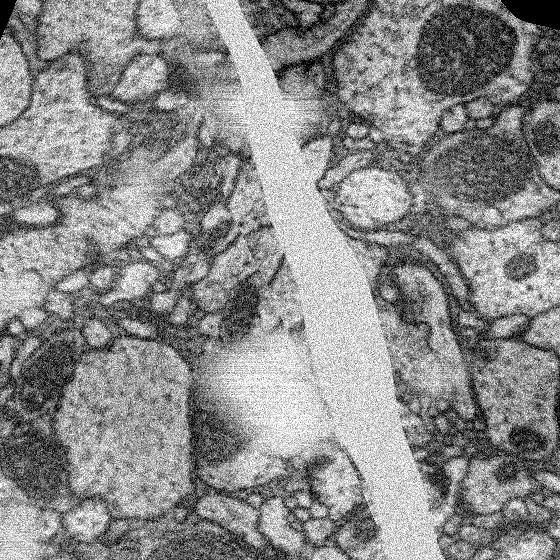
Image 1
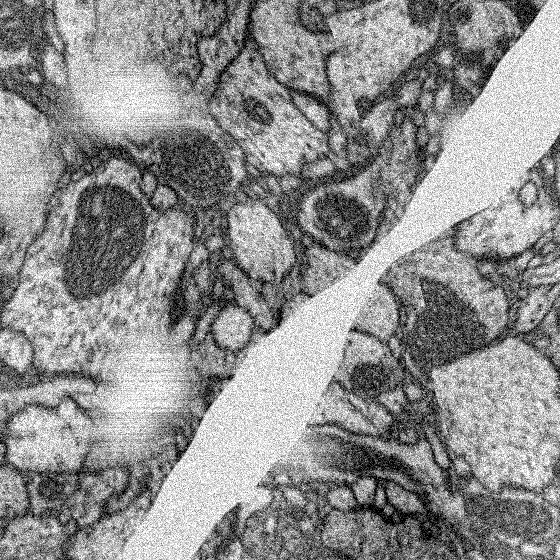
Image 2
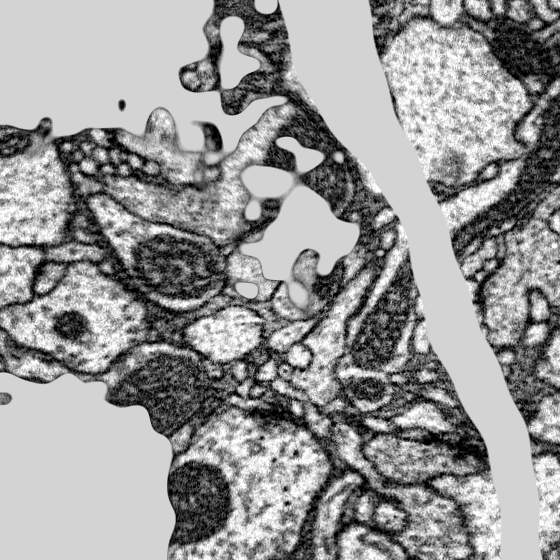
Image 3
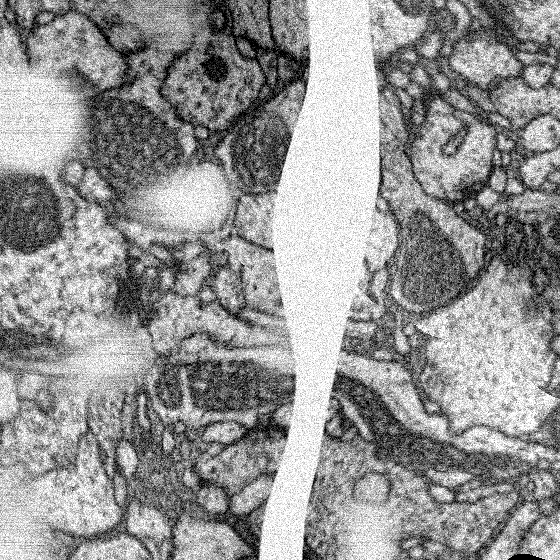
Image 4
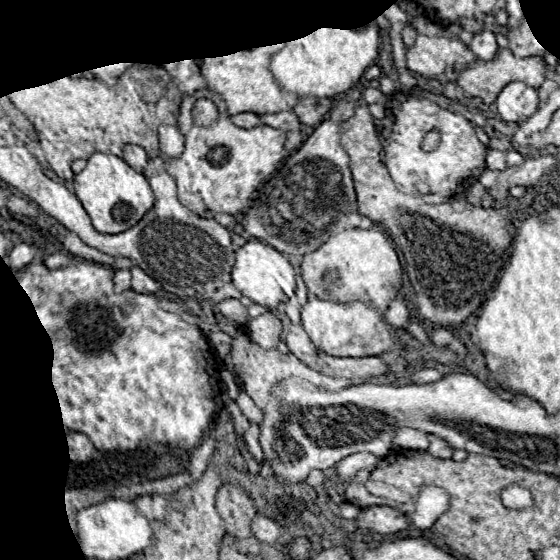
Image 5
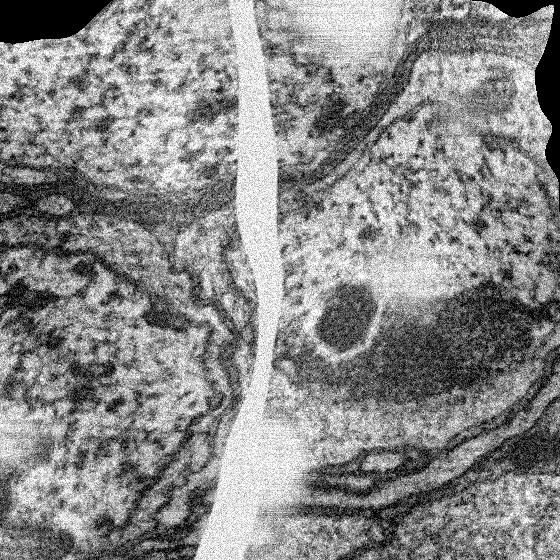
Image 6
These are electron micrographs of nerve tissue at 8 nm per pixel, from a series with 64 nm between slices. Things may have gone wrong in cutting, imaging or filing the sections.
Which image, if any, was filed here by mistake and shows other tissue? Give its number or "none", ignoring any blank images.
6

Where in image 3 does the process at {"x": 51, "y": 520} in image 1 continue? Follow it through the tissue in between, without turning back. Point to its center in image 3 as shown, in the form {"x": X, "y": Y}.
{"x": 500, "y": 1}

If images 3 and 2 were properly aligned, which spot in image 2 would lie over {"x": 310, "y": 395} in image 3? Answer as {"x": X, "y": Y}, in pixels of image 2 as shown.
{"x": 193, "y": 348}

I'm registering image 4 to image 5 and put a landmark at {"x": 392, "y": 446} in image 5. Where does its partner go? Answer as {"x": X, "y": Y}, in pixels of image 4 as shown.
{"x": 262, "y": 420}

